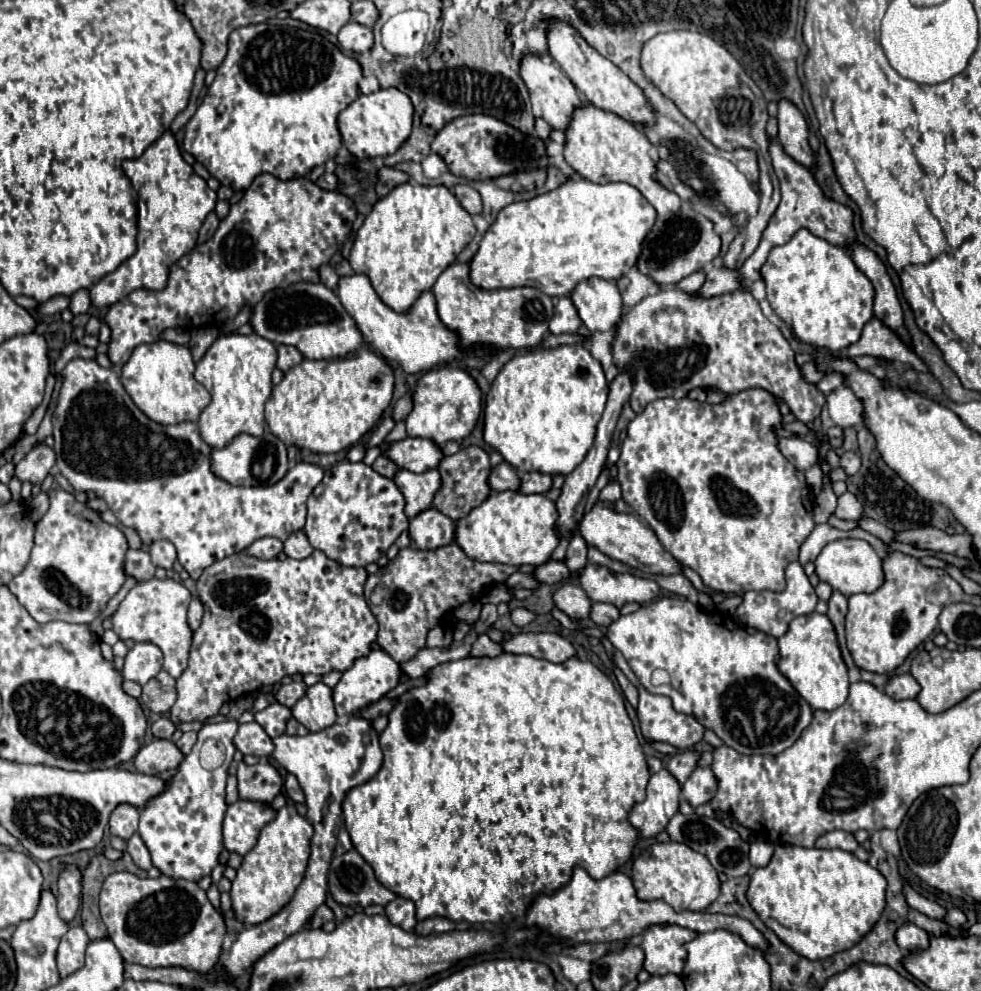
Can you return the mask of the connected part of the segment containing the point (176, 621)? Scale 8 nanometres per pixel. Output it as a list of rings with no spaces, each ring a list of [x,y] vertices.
[[[151,578],[139,582],[129,594],[123,598],[115,614],[111,616],[113,632],[121,640],[135,640],[135,642],[151,642],[161,648],[165,662],[163,670],[169,672],[173,678],[179,678],[187,666],[189,650],[191,650],[191,636],[193,630],[187,624],[187,608],[191,602],[191,592],[183,586],[183,582],[173,578]]]

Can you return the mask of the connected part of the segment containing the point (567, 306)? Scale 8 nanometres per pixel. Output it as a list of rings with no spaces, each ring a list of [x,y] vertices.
[[[559,298],[559,304],[555,306],[555,314],[549,322],[551,334],[575,334],[581,326],[581,318],[569,298]]]

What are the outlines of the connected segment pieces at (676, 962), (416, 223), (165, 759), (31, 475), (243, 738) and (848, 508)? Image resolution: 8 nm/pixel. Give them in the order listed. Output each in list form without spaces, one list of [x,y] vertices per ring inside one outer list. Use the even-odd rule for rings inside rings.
[[[653,924],[645,930],[641,948],[645,952],[643,968],[649,974],[679,974],[685,966],[683,944],[695,938],[695,932],[675,924]]]
[[[399,184],[385,198],[377,200],[371,212],[365,216],[363,226],[355,234],[355,242],[351,248],[349,264],[357,274],[369,276],[379,298],[397,312],[407,312],[415,302],[417,294],[429,290],[439,274],[463,252],[463,248],[473,240],[475,226],[469,212],[457,202],[455,194],[439,184],[439,186],[421,186],[421,184]]]
[[[153,740],[135,756],[135,768],[141,774],[159,774],[173,770],[183,760],[183,752],[171,740]]]
[[[39,444],[33,450],[29,450],[21,462],[15,464],[15,476],[21,482],[31,482],[31,484],[39,484],[45,480],[45,476],[49,474],[51,466],[55,464],[55,452],[53,448]]]
[[[257,722],[241,724],[235,738],[233,738],[233,744],[243,754],[253,754],[259,758],[267,758],[273,752],[271,738],[265,734],[265,730]]]
[[[845,492],[841,498],[839,498],[839,506],[835,510],[835,516],[837,518],[843,518],[843,520],[859,520],[863,514],[863,506],[861,502],[857,502],[857,498],[849,492]]]

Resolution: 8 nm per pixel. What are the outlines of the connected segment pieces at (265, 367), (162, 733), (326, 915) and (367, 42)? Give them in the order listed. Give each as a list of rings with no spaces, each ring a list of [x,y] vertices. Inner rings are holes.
[[[257,334],[219,336],[217,342],[213,342],[213,346],[205,352],[201,362],[197,362],[195,380],[201,382],[213,398],[199,418],[201,438],[211,448],[225,448],[237,434],[243,432],[251,436],[261,436],[265,432],[263,404],[271,394],[271,372],[275,362],[275,346]]]
[[[159,718],[151,724],[151,732],[155,738],[165,738],[165,736],[171,736],[173,734],[173,724],[169,718]]]
[[[321,904],[317,910],[315,910],[315,914],[311,916],[311,922],[309,922],[309,928],[321,928],[325,922],[329,922],[329,920],[333,920],[333,912],[329,910],[329,906],[327,904]]]
[[[347,22],[339,34],[337,34],[337,40],[341,44],[343,50],[347,52],[365,52],[365,50],[371,50],[373,46],[373,32],[371,28],[363,26],[363,24],[357,24],[357,22]]]

